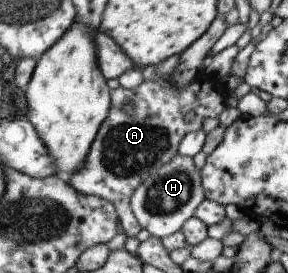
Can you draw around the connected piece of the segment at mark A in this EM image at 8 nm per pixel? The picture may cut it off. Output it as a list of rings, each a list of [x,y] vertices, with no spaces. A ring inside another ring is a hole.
[[[149,65],[143,68],[142,73],[143,82],[138,87],[131,90],[118,87],[111,92],[112,109],[110,110],[109,118],[106,118],[105,125],[102,126],[98,139],[94,142],[89,157],[86,158],[86,166],[82,166],[82,170],[72,174],[72,178],[68,180],[82,194],[100,196],[100,198],[112,202],[117,207],[121,231],[126,236],[135,238],[136,234],[142,230],[141,223],[137,220],[132,206],[133,195],[136,190],[150,176],[157,174],[166,164],[170,164],[176,158],[179,154],[181,143],[190,132],[202,130],[202,122],[206,118],[217,118],[217,116],[222,114],[222,110],[227,108],[226,86],[221,86],[221,83],[207,72],[207,68],[203,69],[190,84],[186,84],[186,88],[170,82],[168,75],[157,75],[156,65]],[[126,102],[134,104],[134,108],[136,108],[134,114],[128,114],[124,110]],[[190,112],[196,112],[196,118],[192,122],[186,122],[186,116]]]

